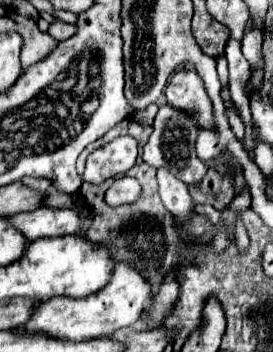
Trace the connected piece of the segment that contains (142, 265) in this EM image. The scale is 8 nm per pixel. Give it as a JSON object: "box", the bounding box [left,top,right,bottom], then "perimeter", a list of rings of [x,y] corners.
{"box":[79,119,179,297],"perimeter":[[[131,119],[125,121],[123,135],[133,135],[139,143],[137,163],[129,171],[129,175],[139,179],[141,187],[143,187],[137,203],[127,205],[127,207],[117,207],[117,209],[107,207],[103,203],[105,187],[97,187],[91,183],[83,183],[79,193],[87,205],[95,205],[93,223],[89,227],[89,239],[97,241],[97,243],[107,243],[107,247],[111,247],[111,251],[113,251],[111,255],[115,255],[115,261],[121,261],[121,263],[127,263],[129,267],[135,267],[143,275],[143,279],[147,279],[147,283],[151,283],[151,295],[155,297],[155,291],[159,291],[159,279],[163,279],[163,275],[167,271],[171,271],[171,267],[175,267],[175,263],[179,261],[179,245],[173,239],[175,231],[173,231],[171,213],[161,205],[161,199],[157,195],[157,177],[155,177],[157,171],[141,159],[143,145],[147,143],[151,131],[153,131],[153,127],[139,125],[137,121],[131,121]]]}

